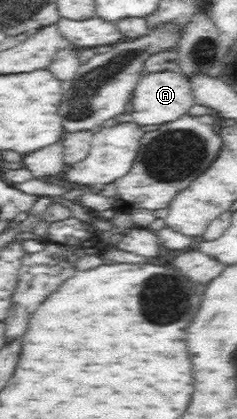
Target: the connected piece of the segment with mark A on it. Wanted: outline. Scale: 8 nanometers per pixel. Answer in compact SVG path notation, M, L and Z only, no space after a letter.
M163 71L163 73L144 74L131 98L131 119L139 125L162 125L177 121L187 115L189 109L195 105L194 90L191 83L180 72Z

